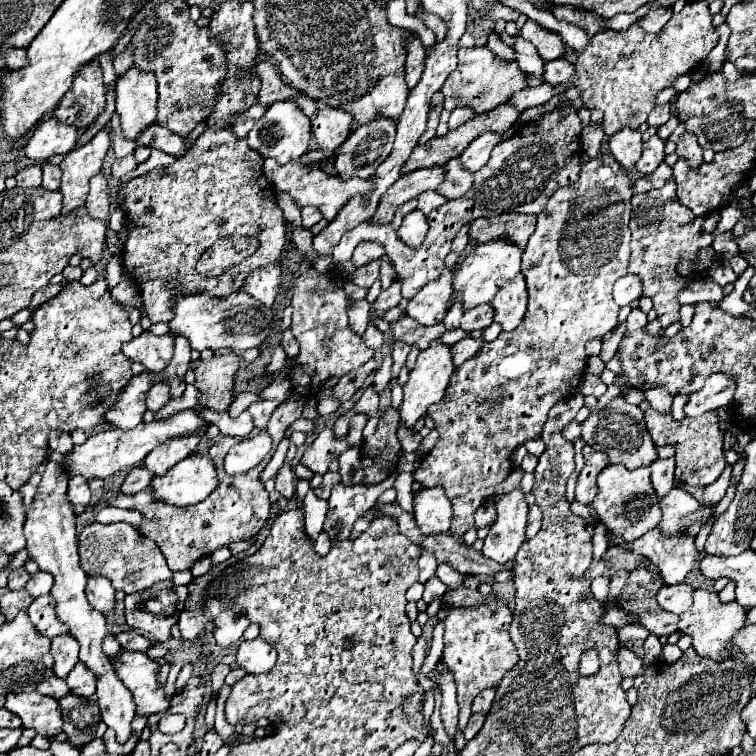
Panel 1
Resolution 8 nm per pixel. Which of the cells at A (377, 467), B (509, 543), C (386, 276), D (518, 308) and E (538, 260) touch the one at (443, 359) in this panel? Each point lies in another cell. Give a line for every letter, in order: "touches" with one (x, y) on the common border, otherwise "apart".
A: touches (399, 416)
B: apart
C: apart
D: apart
E: touches (444, 391)

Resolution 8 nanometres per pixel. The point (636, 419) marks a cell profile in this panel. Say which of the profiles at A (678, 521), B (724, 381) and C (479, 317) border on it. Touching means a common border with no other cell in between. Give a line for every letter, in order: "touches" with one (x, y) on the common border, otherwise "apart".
A: apart
B: apart
C: apart

